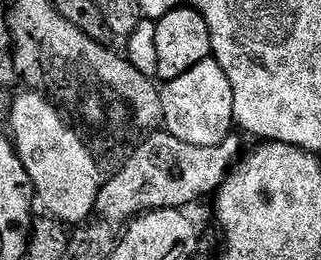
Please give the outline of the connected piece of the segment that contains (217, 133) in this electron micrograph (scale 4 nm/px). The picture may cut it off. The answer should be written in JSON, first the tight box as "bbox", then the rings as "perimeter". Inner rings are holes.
{"bbox":[161,57,233,147],"perimeter":[[[210,57],[179,78],[166,82],[161,88],[164,119],[162,124],[171,135],[195,147],[217,146],[232,132],[233,99],[225,86],[229,80],[216,60]]]}

